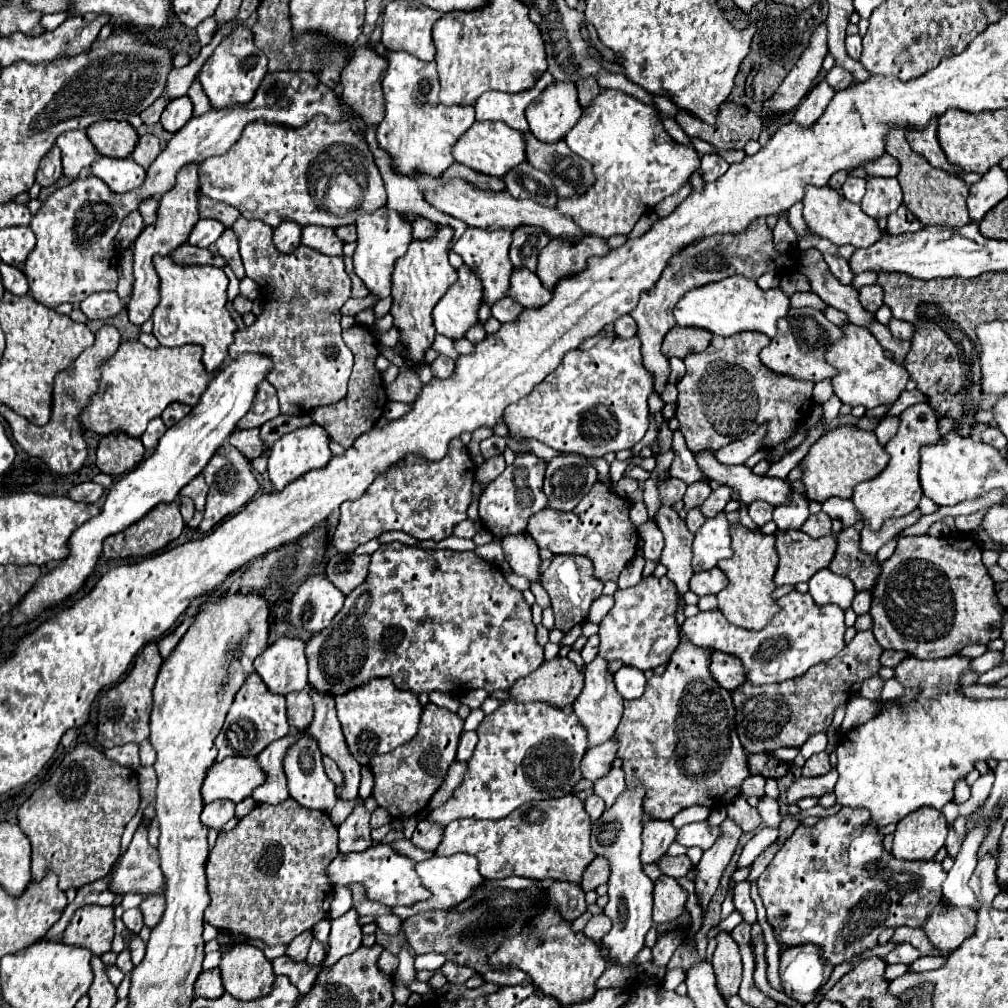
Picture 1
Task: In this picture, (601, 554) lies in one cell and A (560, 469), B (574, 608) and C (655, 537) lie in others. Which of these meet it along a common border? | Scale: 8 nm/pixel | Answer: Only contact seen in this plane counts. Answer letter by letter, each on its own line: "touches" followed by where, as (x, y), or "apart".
A: touches (576, 504)
B: touches (589, 558)
C: touches (638, 535)

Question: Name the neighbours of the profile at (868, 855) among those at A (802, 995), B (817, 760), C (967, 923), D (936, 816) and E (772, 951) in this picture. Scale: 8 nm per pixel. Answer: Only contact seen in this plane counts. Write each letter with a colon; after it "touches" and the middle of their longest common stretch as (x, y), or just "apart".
A: touches (809, 943)
B: apart
C: touches (928, 912)
D: touches (910, 859)
E: touches (764, 907)

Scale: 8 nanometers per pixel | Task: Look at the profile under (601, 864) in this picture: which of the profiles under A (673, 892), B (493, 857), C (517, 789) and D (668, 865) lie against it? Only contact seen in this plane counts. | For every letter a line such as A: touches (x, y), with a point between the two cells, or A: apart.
A: apart
B: touches (584, 870)
C: apart
D: apart

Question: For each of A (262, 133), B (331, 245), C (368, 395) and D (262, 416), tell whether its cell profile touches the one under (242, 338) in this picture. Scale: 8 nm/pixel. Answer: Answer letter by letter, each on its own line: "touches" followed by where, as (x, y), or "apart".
A: touches (257, 219)
B: touches (321, 251)
C: touches (348, 378)
D: touches (276, 394)

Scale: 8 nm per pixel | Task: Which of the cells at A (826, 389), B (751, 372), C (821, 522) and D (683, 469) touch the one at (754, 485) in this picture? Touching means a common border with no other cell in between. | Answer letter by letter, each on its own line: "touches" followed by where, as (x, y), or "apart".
A: apart
B: touches (704, 448)
C: apart
D: touches (698, 466)

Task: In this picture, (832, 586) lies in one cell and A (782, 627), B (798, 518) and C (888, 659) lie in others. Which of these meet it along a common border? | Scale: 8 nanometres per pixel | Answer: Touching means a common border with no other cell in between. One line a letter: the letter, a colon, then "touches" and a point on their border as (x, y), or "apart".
A: touches (825, 603)
B: apart
C: apart

